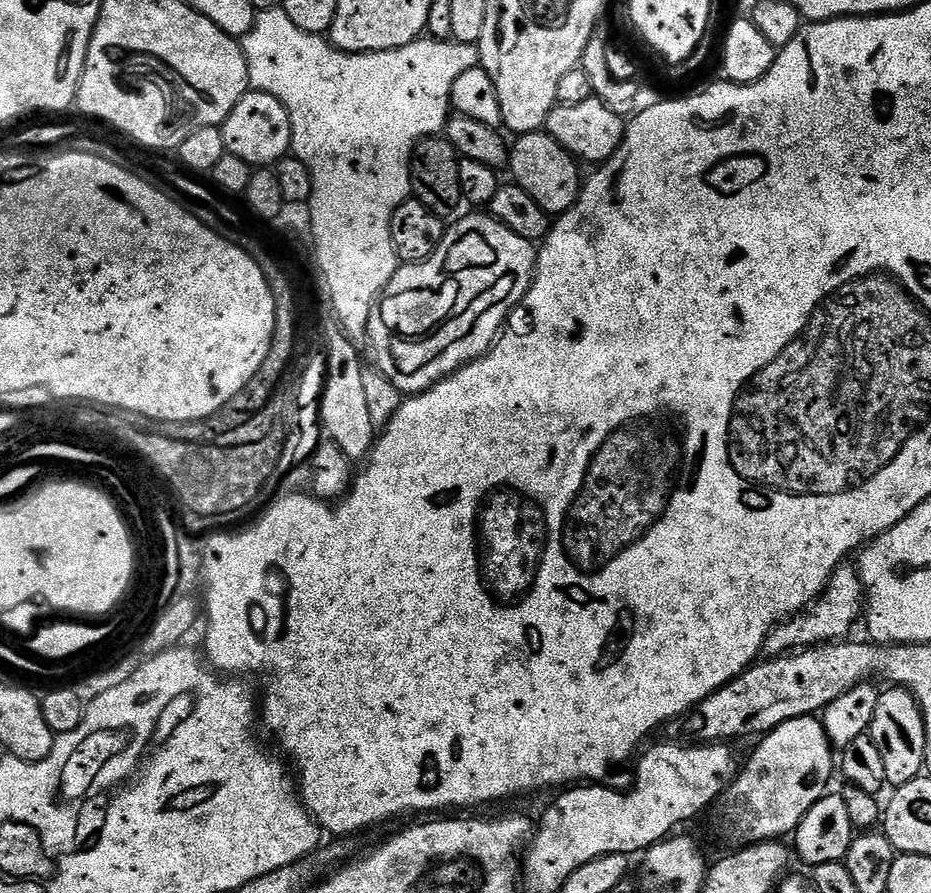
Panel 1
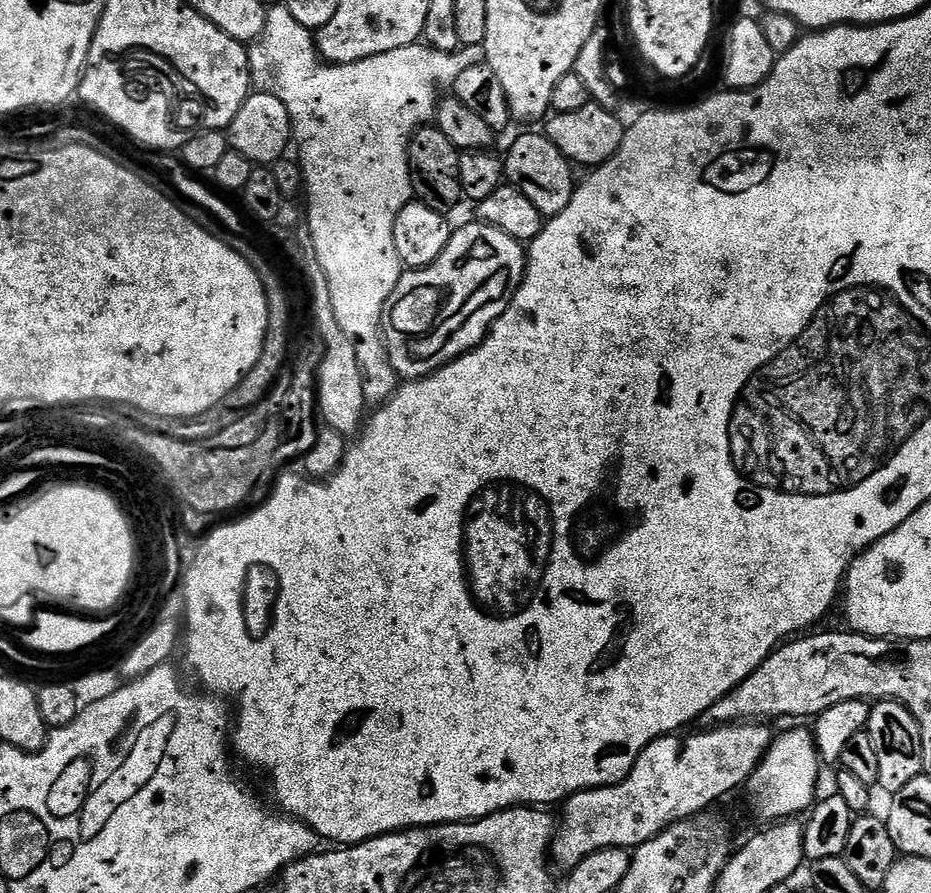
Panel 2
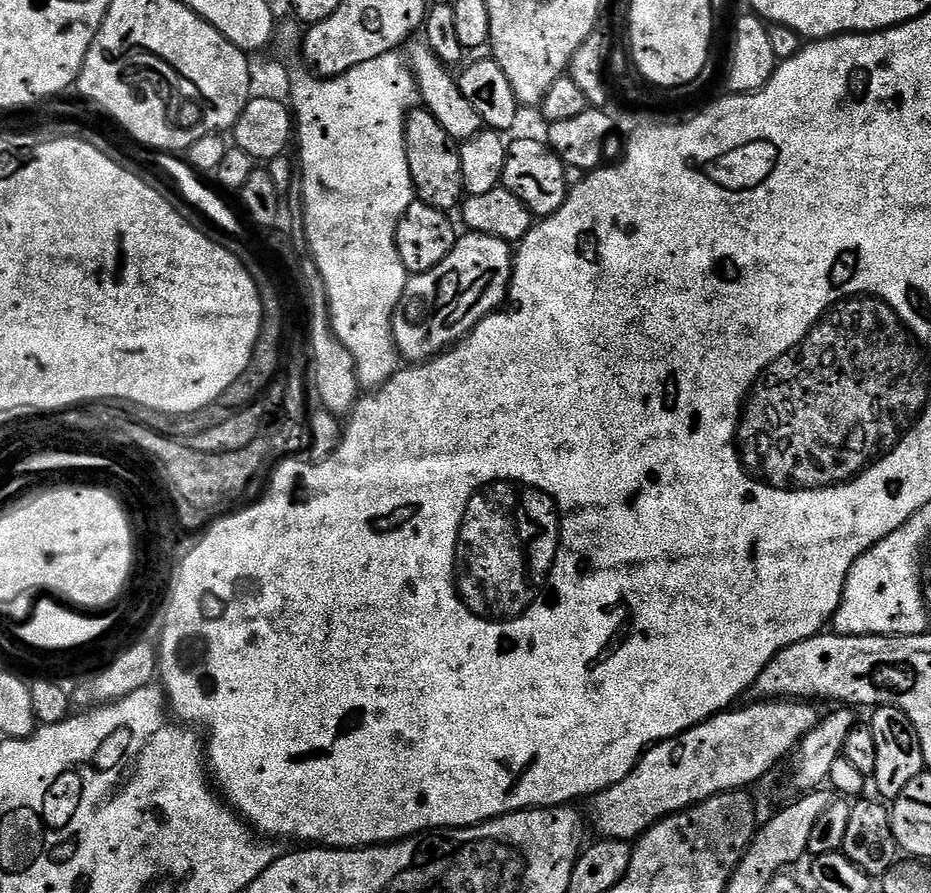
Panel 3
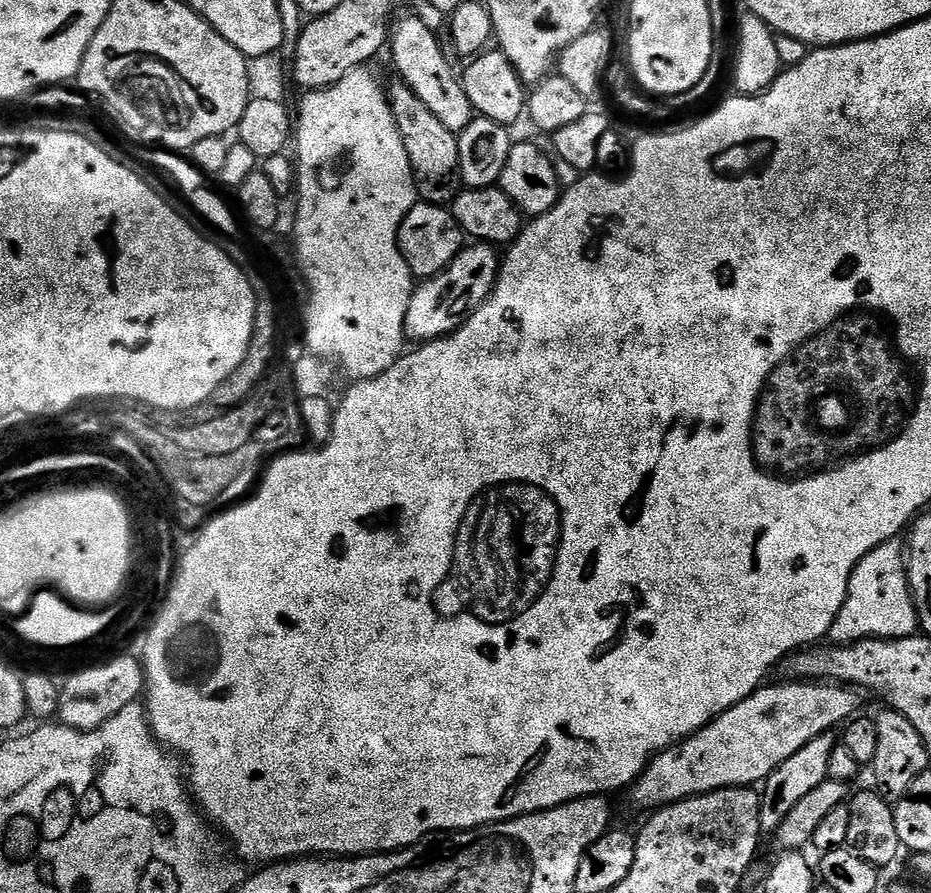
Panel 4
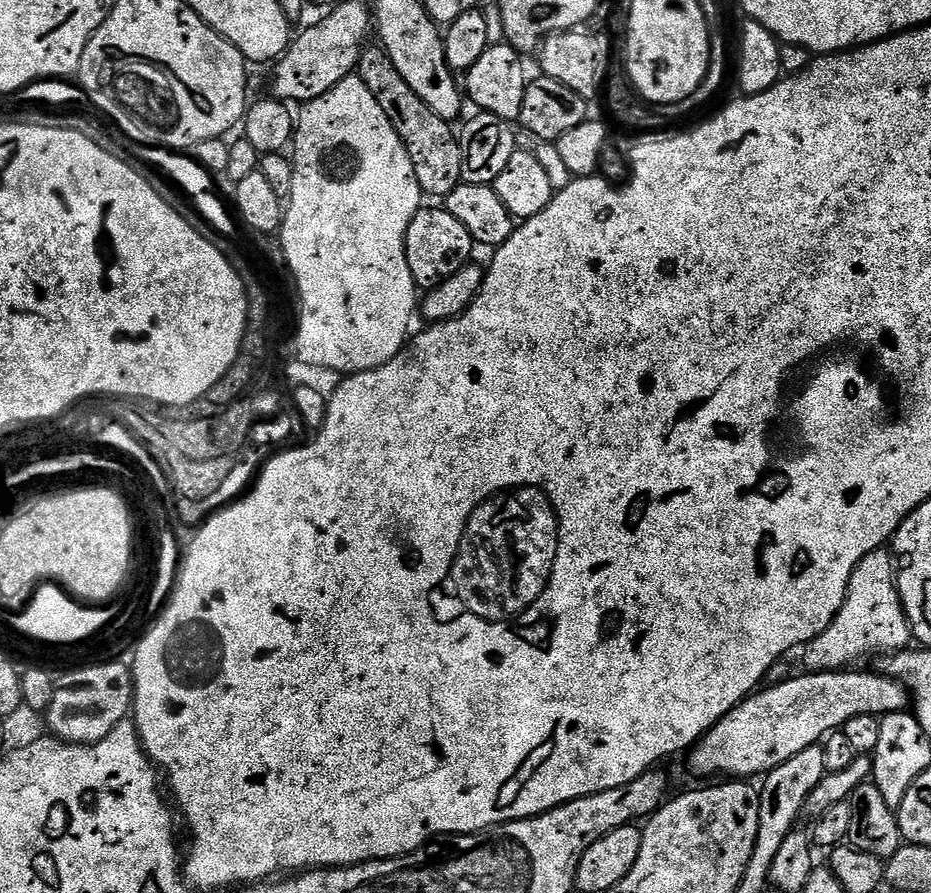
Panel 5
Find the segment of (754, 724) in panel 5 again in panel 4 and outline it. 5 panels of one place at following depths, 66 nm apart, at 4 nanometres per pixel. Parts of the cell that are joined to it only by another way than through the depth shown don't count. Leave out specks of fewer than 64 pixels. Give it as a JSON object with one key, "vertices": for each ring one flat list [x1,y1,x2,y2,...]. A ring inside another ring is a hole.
{"vertices":[[835,682,792,683,796,684,769,683,767,686,757,688,745,700,722,713,717,720,710,721,705,728,691,733,679,744,671,744,663,752,656,753,649,760,647,768,641,772,639,780,631,785,633,802,640,808,659,810,665,804,677,804,679,800,688,800,692,796,701,796,719,788,746,788,759,785,768,779,771,772,778,770,778,766,782,766,786,758,794,758,794,754,798,754,798,750,802,750,806,742,839,729,861,711,859,696,861,693,855,687]]}

